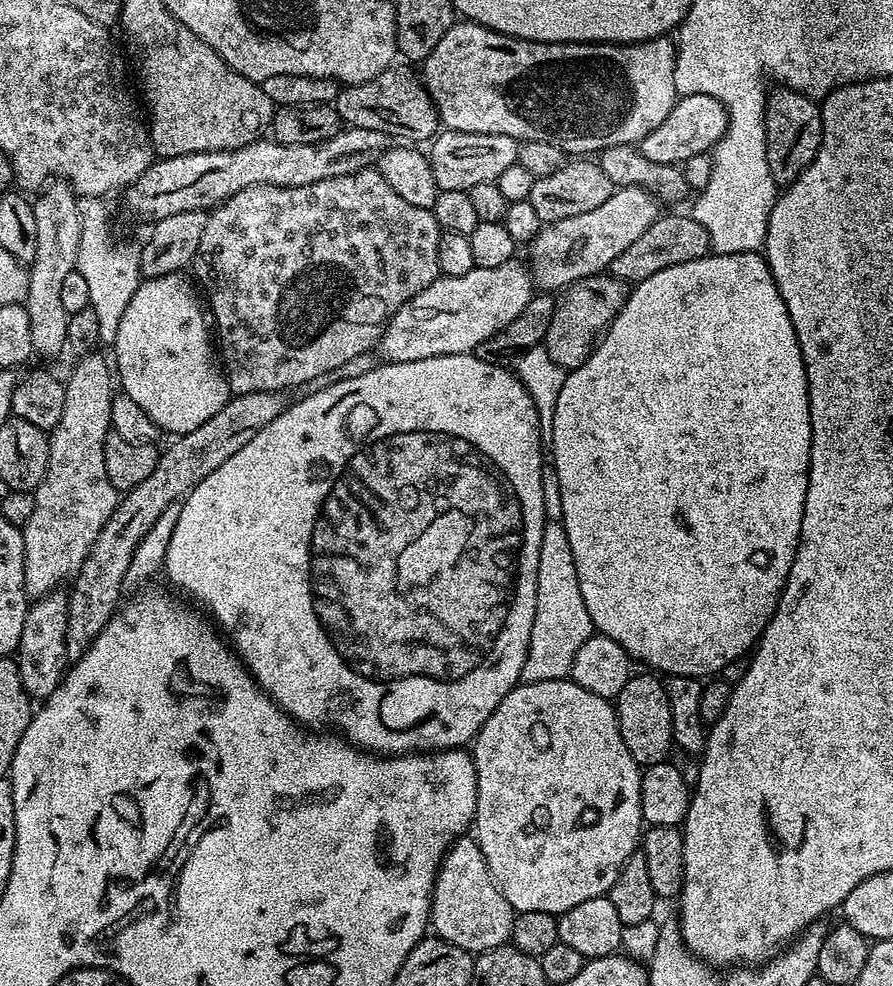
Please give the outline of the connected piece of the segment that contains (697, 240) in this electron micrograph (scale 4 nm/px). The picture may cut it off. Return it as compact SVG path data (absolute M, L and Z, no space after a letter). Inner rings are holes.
M662 214L645 230L631 246L626 246L618 258L614 258L610 269L616 279L635 286L650 278L650 274L658 274L658 270L666 270L666 266L682 266L682 262L694 262L694 258L702 258L712 252L710 234L690 214L684 216L668 216Z

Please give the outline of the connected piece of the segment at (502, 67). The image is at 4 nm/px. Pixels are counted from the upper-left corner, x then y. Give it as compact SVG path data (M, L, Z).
M473 20L453 22L450 30L442 34L438 46L430 50L430 54L422 62L422 79L424 88L436 103L436 112L440 115L440 123L445 129L454 132L473 132L474 134L506 134L521 142L537 140L550 142L558 146L566 154L600 154L605 148L622 146L623 144L639 145L646 134L658 130L662 122L666 122L666 114L675 106L678 93L674 86L674 66L676 65L676 46L668 36L659 36L637 44L551 44L550 42L534 42L507 36L501 32L490 30Z

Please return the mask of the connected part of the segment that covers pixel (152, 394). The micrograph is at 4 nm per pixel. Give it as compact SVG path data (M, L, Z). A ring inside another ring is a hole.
M175 272L162 278L141 279L133 298L123 311L114 343L114 368L119 376L119 387L130 398L134 398L134 402L138 402L142 410L146 410L150 422L154 422L161 433L172 432L173 437L198 430L198 426L202 426L202 422L207 422L209 418L214 418L214 414L218 414L218 410L222 410L222 406L226 406L230 398L228 377L222 371L222 364L214 347L214 332L210 327L205 305L198 295L197 285L186 277L187 275Z

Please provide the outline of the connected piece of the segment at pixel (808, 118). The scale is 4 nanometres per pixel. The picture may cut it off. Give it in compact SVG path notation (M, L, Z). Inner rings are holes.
M776 86L768 93L764 125L766 126L766 162L770 162L770 174L778 186L793 184L814 162L822 146L821 105L815 99L793 88Z

